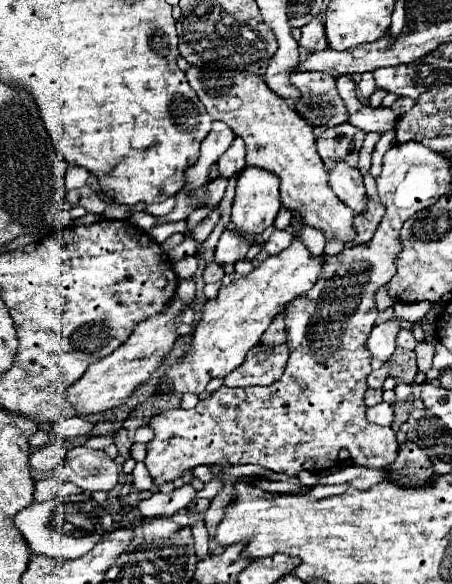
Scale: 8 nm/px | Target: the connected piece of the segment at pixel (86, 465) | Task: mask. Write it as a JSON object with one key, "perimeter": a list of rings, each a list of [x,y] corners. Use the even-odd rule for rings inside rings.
{"perimeter":[[[73,447],[53,477],[71,481],[83,491],[109,491],[117,485],[117,465],[105,451]]]}

